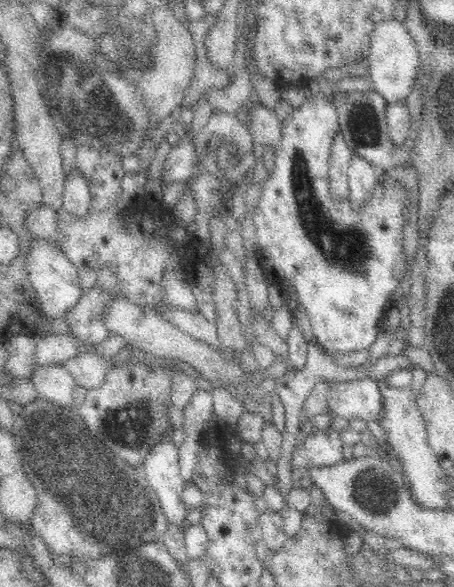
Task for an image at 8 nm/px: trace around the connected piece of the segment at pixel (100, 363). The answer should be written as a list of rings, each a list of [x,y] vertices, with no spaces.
[[[97,351],[84,352],[84,355],[75,356],[70,361],[66,361],[63,367],[71,374],[76,388],[90,391],[106,383],[110,361],[107,361]]]

